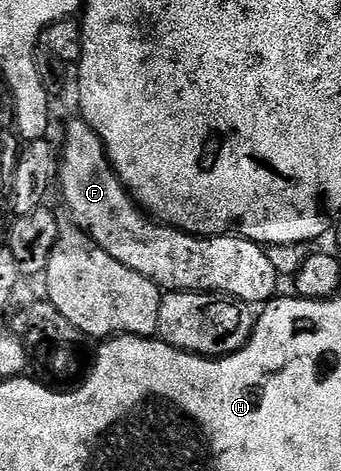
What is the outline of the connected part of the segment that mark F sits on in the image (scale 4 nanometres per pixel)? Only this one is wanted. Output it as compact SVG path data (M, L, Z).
M83 117L76 119L64 130L64 147L58 150L58 183L60 194L64 197L64 206L68 209L71 221L92 237L95 242L118 264L126 264L126 268L134 268L134 272L142 272L142 276L150 279L161 291L181 294L219 294L237 303L260 302L267 304L277 297L276 290L282 282L281 275L276 273L274 264L270 264L267 249L259 242L251 242L249 238L239 236L201 236L187 234L185 230L177 230L159 220L153 220L145 211L136 205L135 198L120 182L120 177L112 168L106 148L102 140L85 122Z

